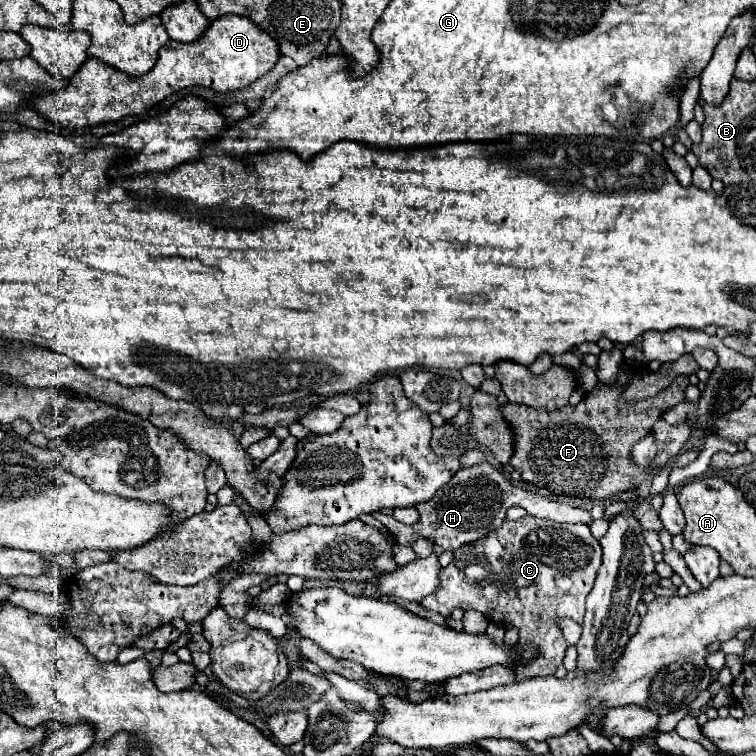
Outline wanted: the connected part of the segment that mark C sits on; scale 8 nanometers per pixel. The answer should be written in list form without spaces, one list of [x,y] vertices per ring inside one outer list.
[[[530,515],[508,521],[464,549],[454,551],[454,559],[440,571],[440,585],[436,593],[420,601],[422,607],[432,609],[444,617],[452,609],[482,611],[490,621],[512,625],[518,629],[518,647],[536,645],[532,663],[516,667],[518,679],[550,677],[562,665],[568,647],[562,637],[560,619],[568,617],[582,623],[584,601],[590,593],[598,567],[602,547],[582,523],[554,523],[550,519],[534,519]]]

